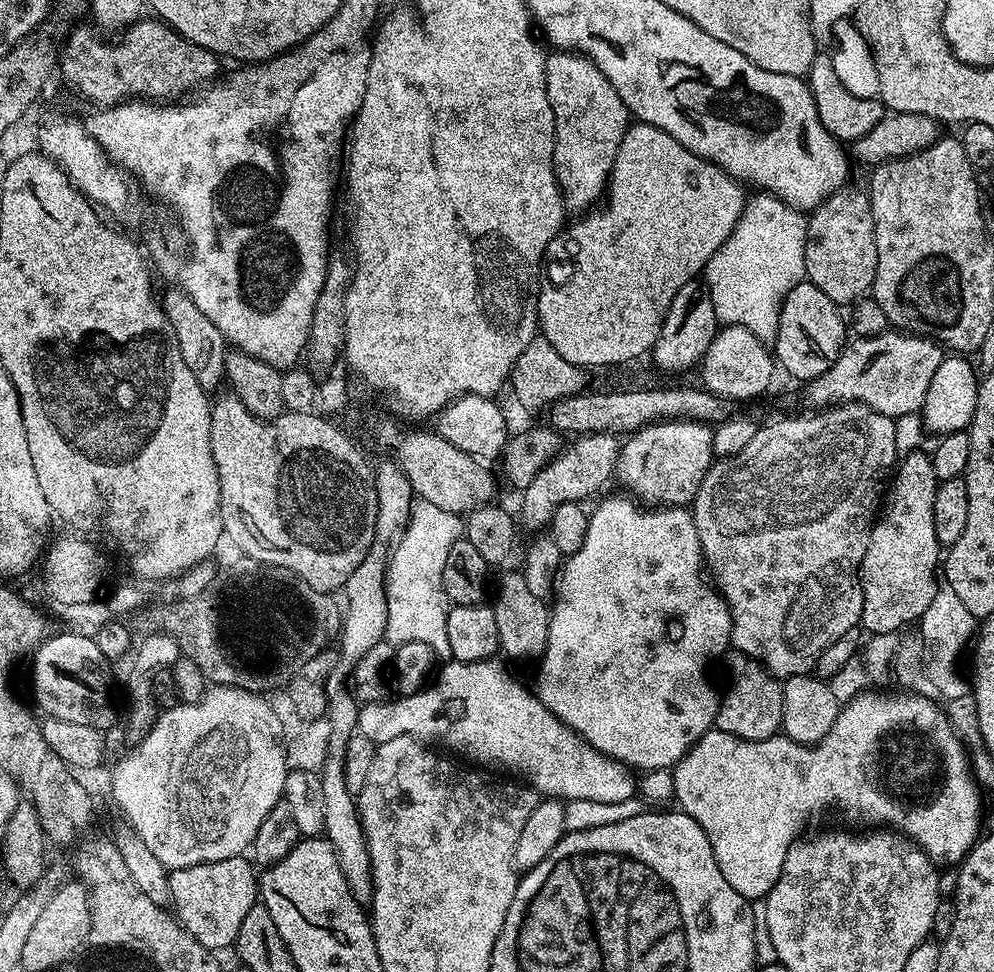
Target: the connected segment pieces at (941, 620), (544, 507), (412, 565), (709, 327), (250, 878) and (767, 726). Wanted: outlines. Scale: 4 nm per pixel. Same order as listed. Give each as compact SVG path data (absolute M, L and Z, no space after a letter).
M941 583L937 589L935 598L927 607L926 614L918 621L918 635L921 639L922 664L929 679L935 686L938 696L948 700L968 699L972 694L972 684L958 671L958 658L962 650L975 637L978 630L978 620L970 614L962 602L958 599L958 594L948 583Z
M590 432L580 434L575 437L576 440L572 445L561 447L559 454L547 464L542 471L534 478L534 482L530 482L528 488L523 489L520 500L520 512L518 511L519 519L528 528L540 528L536 530L547 529L554 518L554 510L558 510L558 506L562 506L571 500L577 502L587 501L587 496L592 496L607 480L613 479L616 470L616 459L620 457L621 441L617 439L611 432Z
M417 499L412 506L408 525L395 541L388 557L388 569L384 575L386 590L386 630L384 639L389 644L426 642L434 650L437 661L450 657L450 642L446 639L446 618L450 601L442 586L442 566L446 566L446 554L450 546L464 536L464 520L450 510L441 510L434 502Z
M700 278L686 282L686 286L682 286L682 290L674 294L674 302L670 302L670 310L662 322L662 330L658 330L658 338L652 347L651 359L656 359L657 366L664 372L695 369L703 360L717 331L716 311L707 284Z
M235 856L209 864L173 868L168 873L168 889L172 895L170 904L180 927L204 948L231 949L238 938L242 918L246 918L250 906L258 903L258 872L251 859Z
M732 650L727 660L728 689L723 689L715 727L743 740L768 740L777 735L782 728L783 683L746 654Z

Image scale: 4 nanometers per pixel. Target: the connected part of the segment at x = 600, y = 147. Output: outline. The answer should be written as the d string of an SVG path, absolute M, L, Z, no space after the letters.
M556 50L549 53L547 62L547 98L554 113L554 168L560 192L564 194L564 204L569 210L584 212L601 203L605 195L608 179L614 166L614 158L618 154L618 146L622 146L622 138L630 127L628 107L618 98L618 90L610 86L606 74L594 66L594 62L580 53Z

